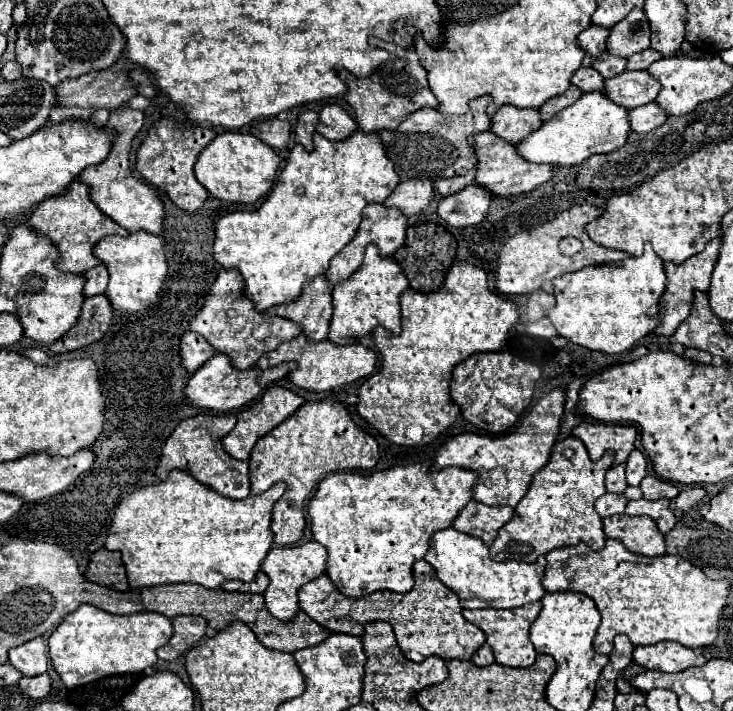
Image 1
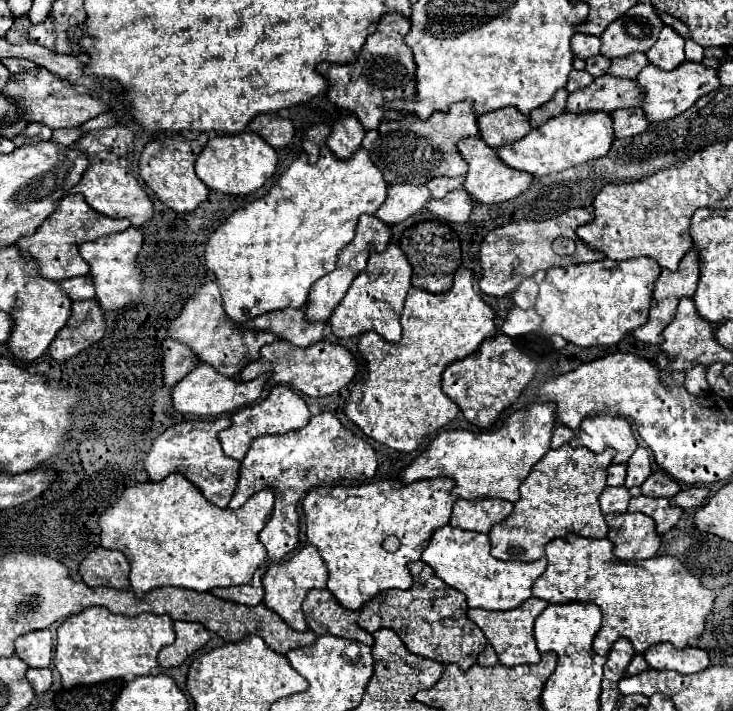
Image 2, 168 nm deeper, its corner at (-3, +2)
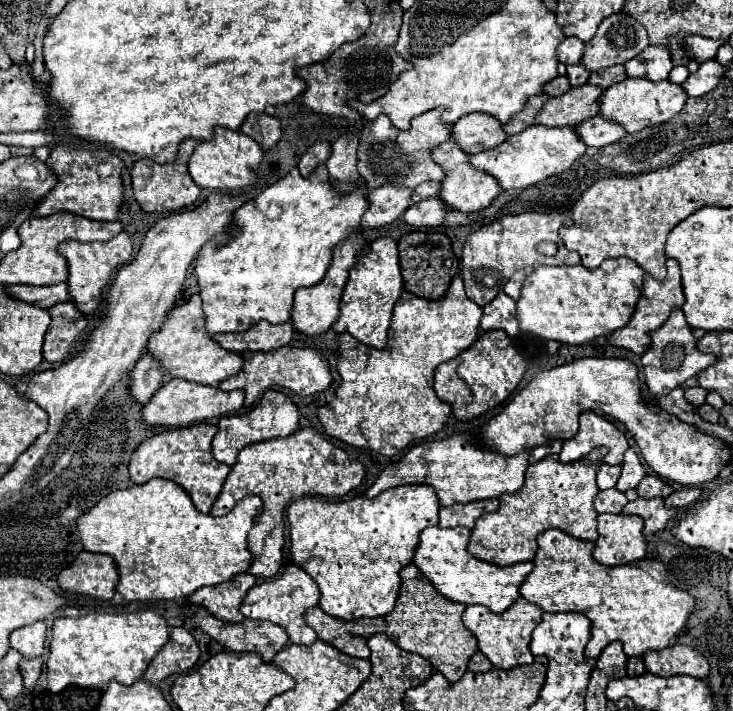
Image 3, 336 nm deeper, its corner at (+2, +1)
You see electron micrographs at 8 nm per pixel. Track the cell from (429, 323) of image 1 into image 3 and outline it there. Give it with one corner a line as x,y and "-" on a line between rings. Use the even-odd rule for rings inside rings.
455,277
451,281
447,295
437,301
411,295
409,291
401,293
393,309
389,343
385,349
379,351
375,347
363,345
357,339
353,339
349,333
339,335
337,343
341,347
341,357
339,357
337,371
341,375
341,385
337,389
337,397
329,405
321,407
317,413
325,431
331,437
337,437
353,447
361,447
361,449
369,447
387,457
393,457
403,449
407,449
411,443
441,431
447,417
451,415
451,407
435,395
433,373
443,361
449,361
459,353
463,353
481,335
481,329
479,329
481,317
483,317
483,309
465,295
463,279

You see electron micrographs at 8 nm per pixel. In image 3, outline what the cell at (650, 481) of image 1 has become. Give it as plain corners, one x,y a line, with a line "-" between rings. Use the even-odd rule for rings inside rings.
647,475
637,485
637,493
639,493
639,497
645,497
645,499
651,499
651,497
669,497
673,493
673,487
669,483
665,483
657,475

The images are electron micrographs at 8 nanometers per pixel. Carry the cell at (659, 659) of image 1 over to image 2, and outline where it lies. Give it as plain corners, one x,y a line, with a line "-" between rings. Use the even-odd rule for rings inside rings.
668,642
648,648
644,652
644,658
650,664
650,668
674,670
674,672
680,672
680,674
702,672
710,664
708,654
702,648
692,648
692,646
676,648

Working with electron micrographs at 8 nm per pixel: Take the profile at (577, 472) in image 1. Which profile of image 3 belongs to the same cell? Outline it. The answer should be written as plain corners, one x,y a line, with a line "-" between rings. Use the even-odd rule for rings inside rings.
603,449
591,451
587,459
575,463
561,463
559,455
549,455
527,467
525,485
515,495
503,495
499,511
479,517
473,529
469,551
495,565
513,565
519,561
533,561
537,551
537,535
547,529
561,529
571,537
595,541
597,539
597,511
593,499
599,493
595,475
601,467
-
599,451
599,453
597,453
-
589,459
597,459
591,463

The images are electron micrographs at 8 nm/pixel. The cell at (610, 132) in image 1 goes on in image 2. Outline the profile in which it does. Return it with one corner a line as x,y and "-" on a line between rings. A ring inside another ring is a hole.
564,112
546,124
532,128
526,138
508,144
504,148
498,148
496,154
498,158
518,170
518,172
528,172
532,176
544,176
552,172
566,170
570,166
596,160
604,156
610,150
610,144
614,142
612,134
612,118
608,112
588,112
588,114
570,114

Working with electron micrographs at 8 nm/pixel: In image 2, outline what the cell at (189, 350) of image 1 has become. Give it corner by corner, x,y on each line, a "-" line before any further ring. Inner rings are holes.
172,338
164,340
162,346
162,374
164,374
164,386
172,388
178,380
182,380
196,364
198,358
192,354
188,346
180,346
180,342
174,342

